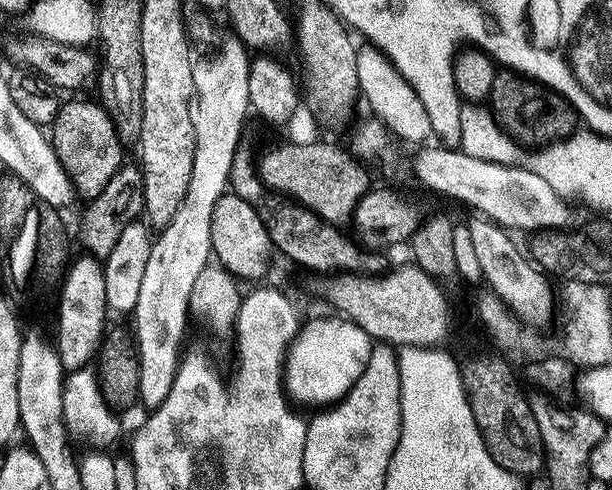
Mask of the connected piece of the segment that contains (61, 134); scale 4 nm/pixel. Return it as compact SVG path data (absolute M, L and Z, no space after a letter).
M64 103L51 126L52 146L62 166L70 176L76 195L87 202L95 201L107 188L112 178L125 164L122 144L112 117L100 103Z

